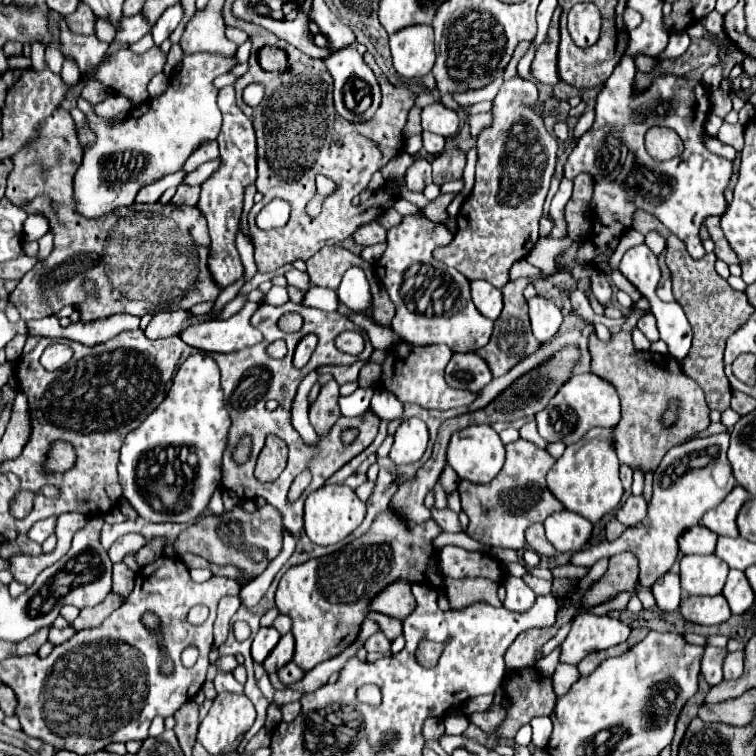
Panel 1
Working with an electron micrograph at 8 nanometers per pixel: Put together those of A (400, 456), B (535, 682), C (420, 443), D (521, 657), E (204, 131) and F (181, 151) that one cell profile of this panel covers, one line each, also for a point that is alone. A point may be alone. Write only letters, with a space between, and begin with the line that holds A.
A C
B
D
E F

